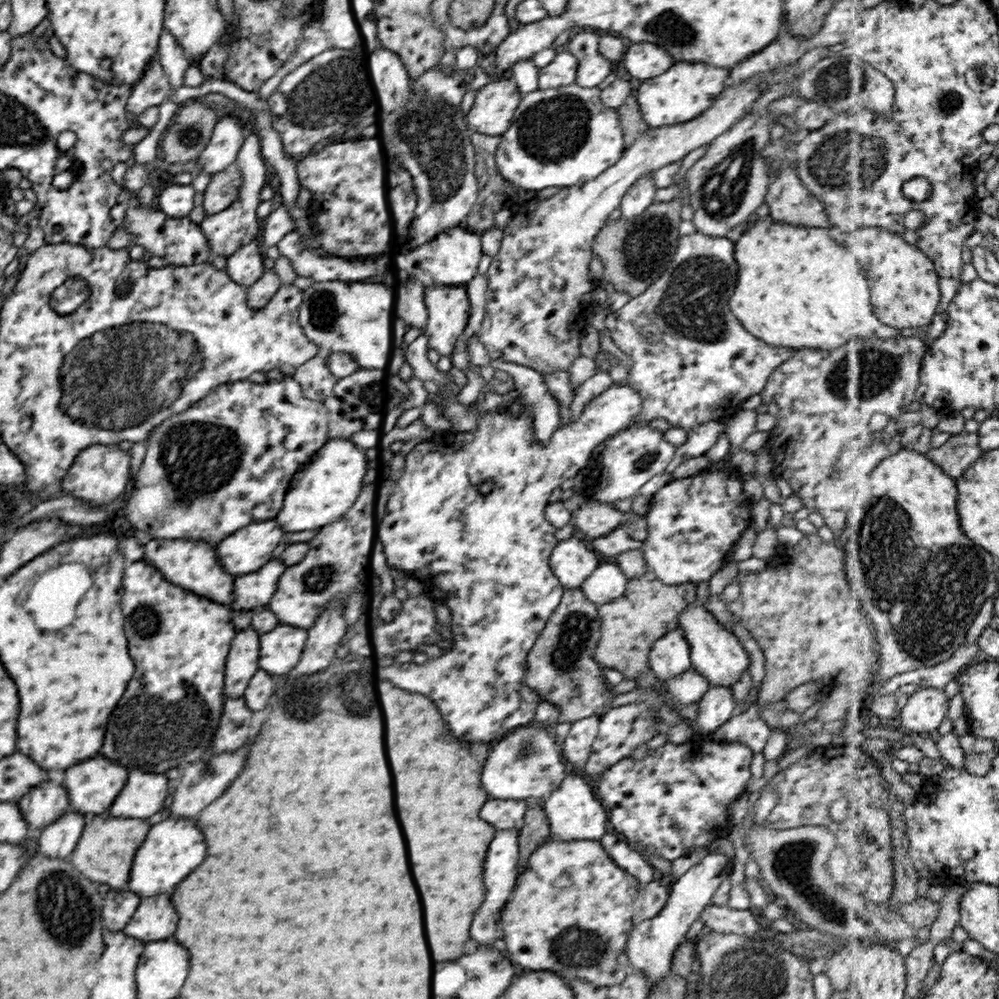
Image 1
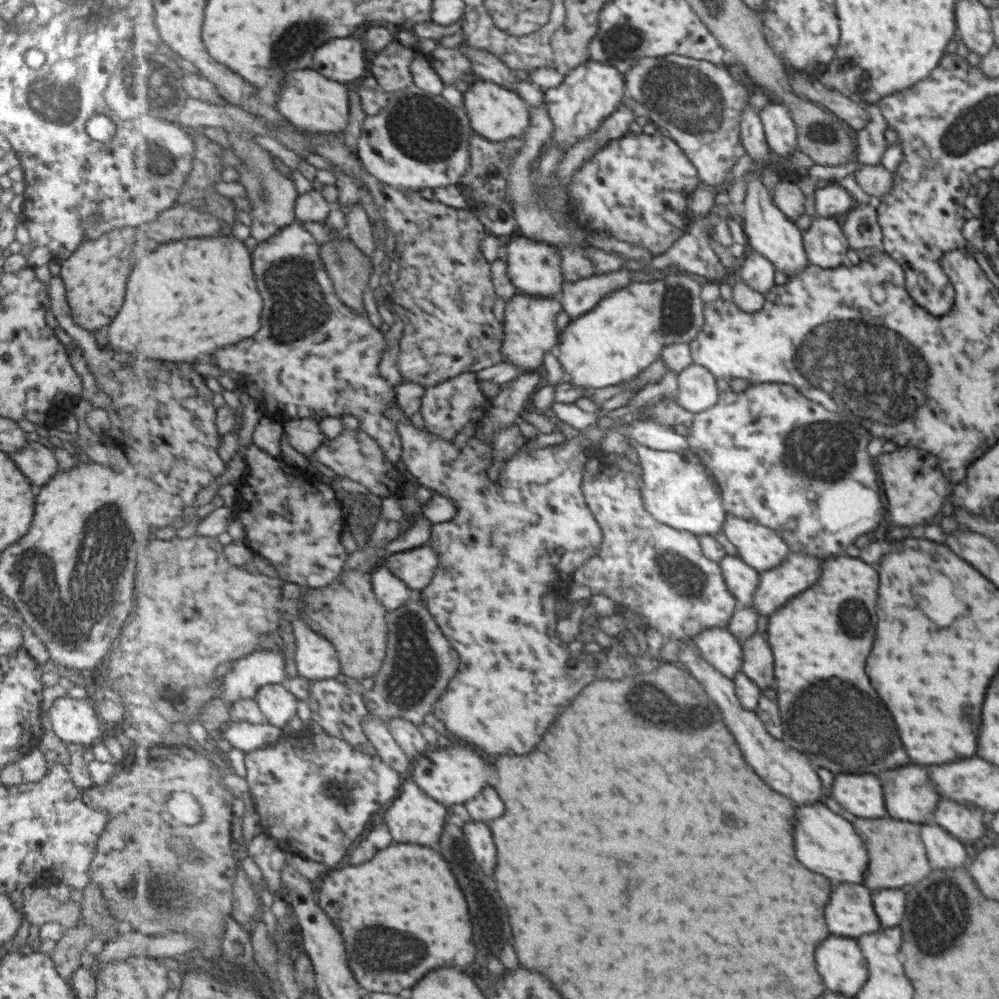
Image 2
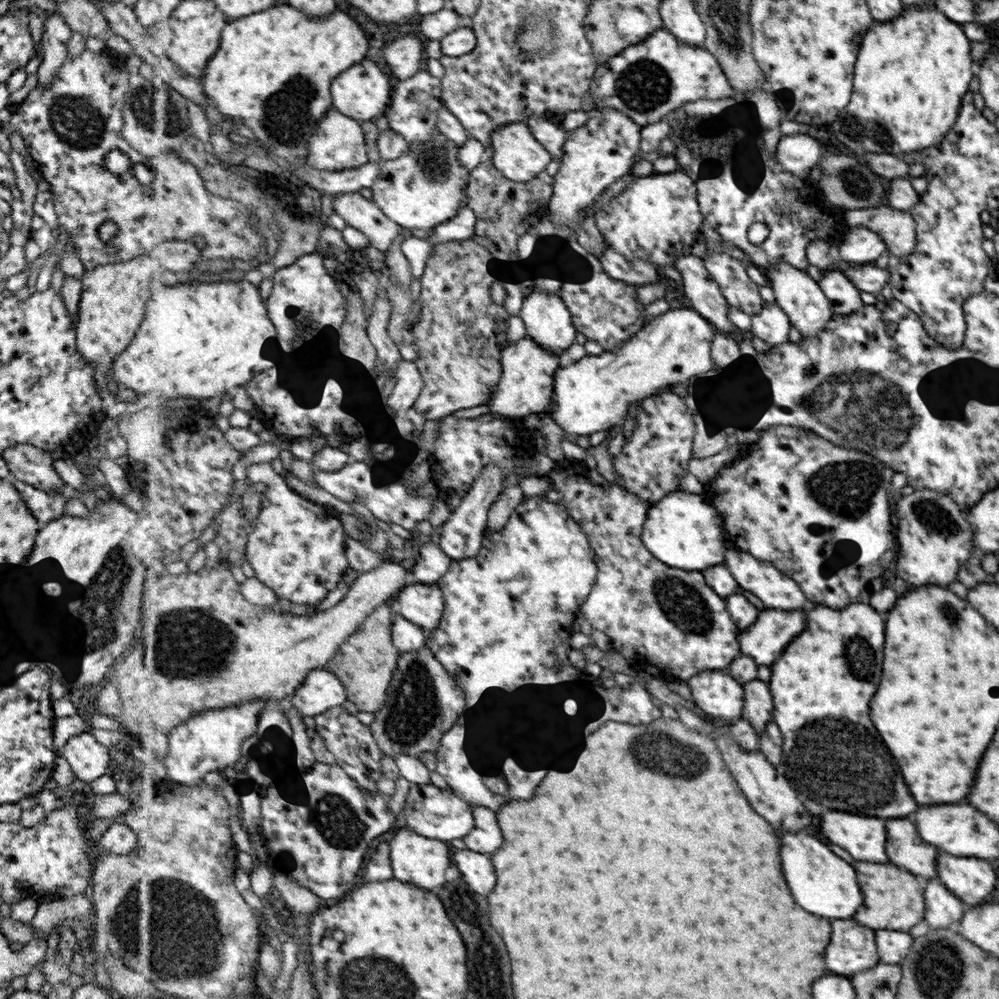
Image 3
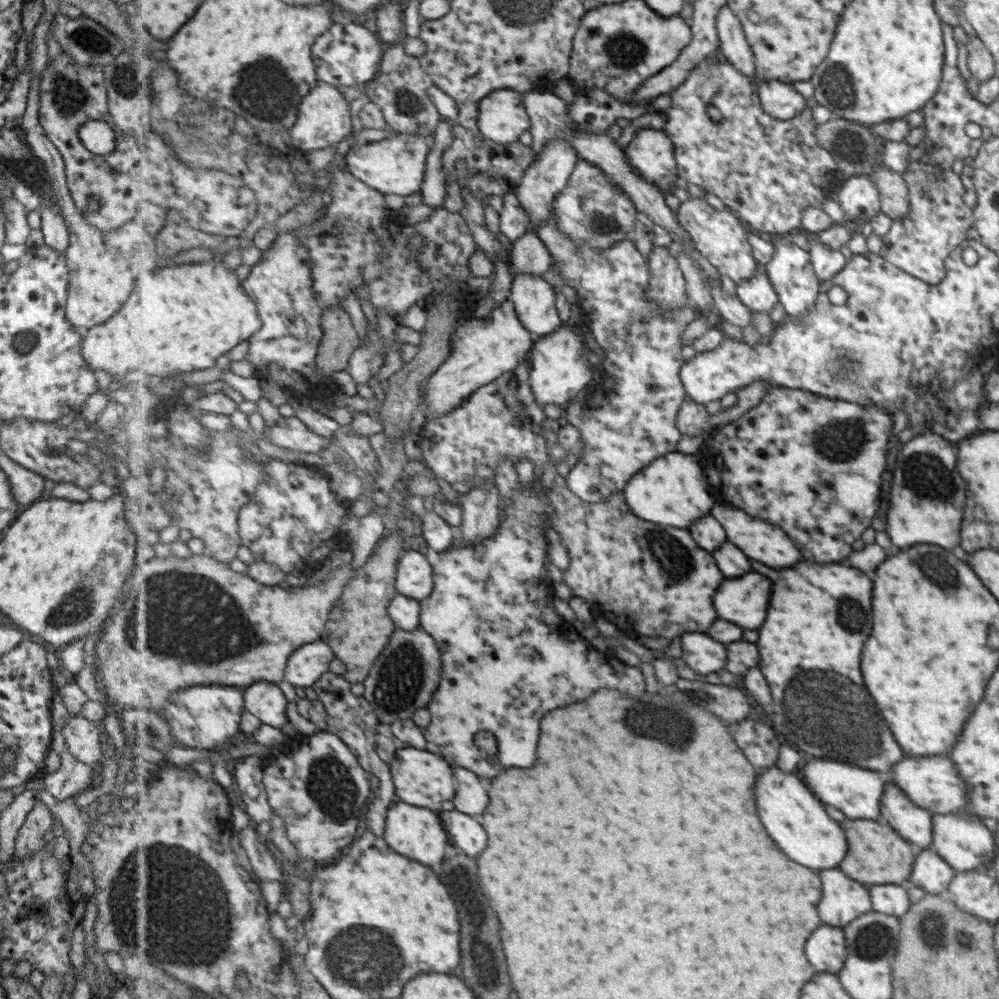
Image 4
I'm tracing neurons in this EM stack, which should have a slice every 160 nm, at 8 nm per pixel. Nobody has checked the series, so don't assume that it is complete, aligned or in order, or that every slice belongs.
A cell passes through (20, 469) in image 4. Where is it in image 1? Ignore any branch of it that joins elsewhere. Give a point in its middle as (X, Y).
(960, 451)

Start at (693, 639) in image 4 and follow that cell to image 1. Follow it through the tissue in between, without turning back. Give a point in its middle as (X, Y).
(279, 648)

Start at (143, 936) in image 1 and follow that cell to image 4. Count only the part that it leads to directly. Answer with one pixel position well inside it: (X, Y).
(845, 900)

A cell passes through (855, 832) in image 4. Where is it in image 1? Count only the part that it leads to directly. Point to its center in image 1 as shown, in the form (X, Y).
(104, 856)

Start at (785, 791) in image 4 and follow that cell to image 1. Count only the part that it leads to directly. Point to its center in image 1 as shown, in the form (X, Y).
(174, 848)

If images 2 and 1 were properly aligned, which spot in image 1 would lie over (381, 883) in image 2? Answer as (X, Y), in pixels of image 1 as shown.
(611, 883)

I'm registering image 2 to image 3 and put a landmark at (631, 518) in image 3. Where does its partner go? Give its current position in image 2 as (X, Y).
(620, 479)

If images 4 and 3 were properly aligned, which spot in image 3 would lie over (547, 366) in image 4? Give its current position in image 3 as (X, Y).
(560, 403)

